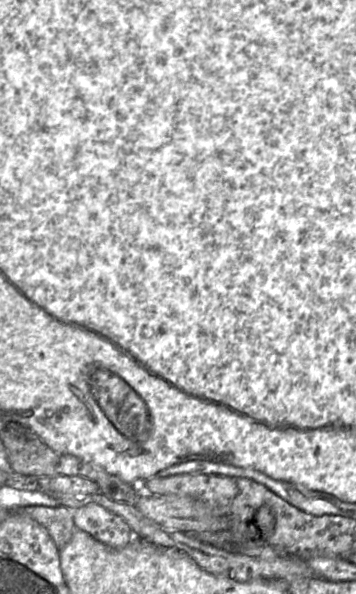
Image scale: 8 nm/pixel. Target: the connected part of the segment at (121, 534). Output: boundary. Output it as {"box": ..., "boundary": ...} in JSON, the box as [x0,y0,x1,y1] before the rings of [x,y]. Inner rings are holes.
{"box":[71,503,133,549],"boundary":[[[96,503],[72,509],[71,512],[77,529],[107,546],[122,549],[133,539],[133,532],[122,517]]]}

